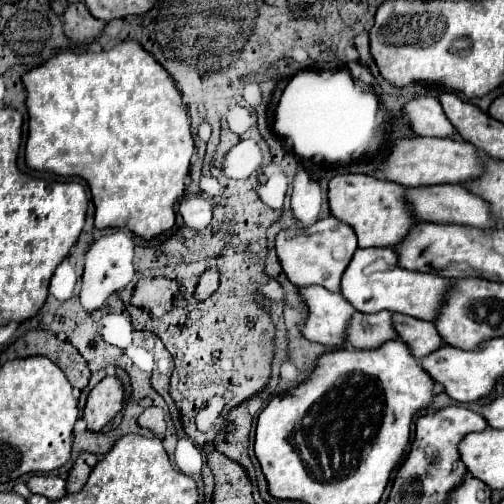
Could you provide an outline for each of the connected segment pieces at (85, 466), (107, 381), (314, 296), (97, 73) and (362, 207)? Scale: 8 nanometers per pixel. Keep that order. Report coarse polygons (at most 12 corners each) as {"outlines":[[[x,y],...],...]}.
{"outlines":[[[83,454],[75,460],[67,478],[67,492],[77,494],[85,486],[95,454]],[[105,376],[87,396],[83,420],[97,432],[123,408],[125,388]],[[301,288],[303,336],[327,348],[347,340],[357,312],[341,294]],[[137,42],[23,76],[25,162],[95,228],[175,224],[195,140]],[[367,174],[329,182],[359,248],[397,246],[419,224],[407,188]]]}

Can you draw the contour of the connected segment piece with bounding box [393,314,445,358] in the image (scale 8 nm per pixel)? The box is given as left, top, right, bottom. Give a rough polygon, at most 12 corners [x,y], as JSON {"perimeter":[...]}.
{"perimeter":[[393,314],[399,338],[419,358],[445,344],[433,322]]}

